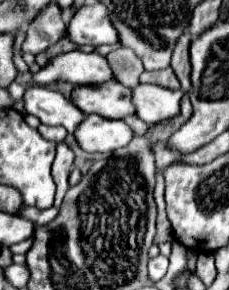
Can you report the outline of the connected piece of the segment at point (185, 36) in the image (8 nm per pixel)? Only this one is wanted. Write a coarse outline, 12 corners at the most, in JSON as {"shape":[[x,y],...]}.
{"shape":[[189,32],[177,38],[171,68],[181,88],[189,92]]}

